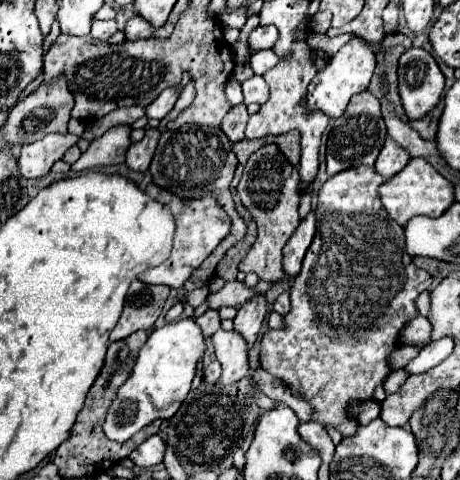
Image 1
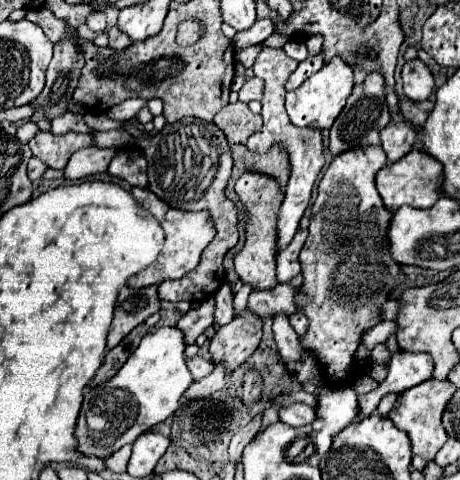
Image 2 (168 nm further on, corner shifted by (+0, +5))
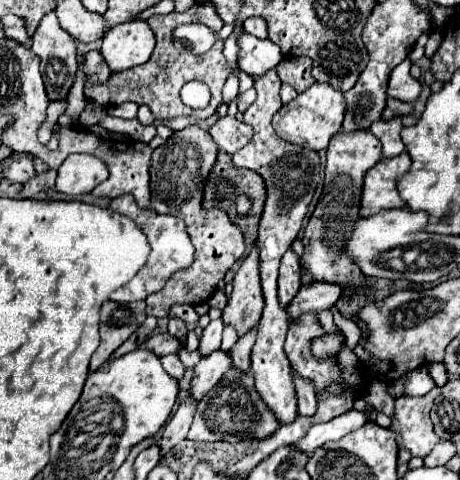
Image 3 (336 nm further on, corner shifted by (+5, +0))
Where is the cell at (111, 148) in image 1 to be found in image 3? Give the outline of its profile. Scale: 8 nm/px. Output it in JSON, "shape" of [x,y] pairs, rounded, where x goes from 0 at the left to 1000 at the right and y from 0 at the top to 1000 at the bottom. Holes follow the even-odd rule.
{"shape":[[[150,323],[124,356],[124,394],[146,406],[176,406],[233,373],[228,340],[202,323]]]}

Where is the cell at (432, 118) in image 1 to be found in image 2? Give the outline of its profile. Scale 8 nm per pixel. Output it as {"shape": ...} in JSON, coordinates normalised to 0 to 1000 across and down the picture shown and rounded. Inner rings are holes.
{"shape":[[[870,204],[870,238],[883,246],[883,250],[896,250],[900,258],[917,263],[930,246],[930,233],[939,229],[943,213],[926,208],[926,213],[896,213],[887,204]]]}

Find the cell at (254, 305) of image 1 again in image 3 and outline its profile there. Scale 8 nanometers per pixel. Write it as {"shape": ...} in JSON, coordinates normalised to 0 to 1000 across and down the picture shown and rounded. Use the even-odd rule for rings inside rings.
{"shape":[[[472,727],[450,744],[437,744],[437,752],[424,760],[420,794],[415,794],[415,819],[424,831],[441,831],[450,815],[459,815],[472,794],[507,765],[507,748],[498,731]]]}

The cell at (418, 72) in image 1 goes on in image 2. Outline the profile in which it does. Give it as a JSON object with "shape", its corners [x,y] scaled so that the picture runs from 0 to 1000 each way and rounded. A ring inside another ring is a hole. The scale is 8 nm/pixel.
{"shape":[[[909,121],[896,129],[883,129],[874,142],[874,171],[878,171],[878,196],[891,208],[930,208],[930,200],[943,188],[943,163],[930,138]]]}

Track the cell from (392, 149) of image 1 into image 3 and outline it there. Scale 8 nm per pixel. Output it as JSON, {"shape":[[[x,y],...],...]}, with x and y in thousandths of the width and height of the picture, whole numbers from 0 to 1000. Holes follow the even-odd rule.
{"shape":[[[876,240],[859,244],[850,252],[820,252],[807,260],[807,277],[828,294],[833,302],[833,327],[850,331],[863,327],[880,315],[880,302],[872,294],[872,269],[893,265],[907,256],[907,244],[898,240]]]}

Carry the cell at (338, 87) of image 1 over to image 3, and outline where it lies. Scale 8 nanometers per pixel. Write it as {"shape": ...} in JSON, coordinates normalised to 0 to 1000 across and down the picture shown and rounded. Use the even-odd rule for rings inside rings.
{"shape":[[[680,173],[672,185],[650,194],[637,210],[615,219],[598,244],[593,244],[593,269],[598,277],[641,302],[659,302],[685,315],[698,315],[715,302],[720,285],[741,269],[750,235],[750,202],[737,185],[711,173]]]}

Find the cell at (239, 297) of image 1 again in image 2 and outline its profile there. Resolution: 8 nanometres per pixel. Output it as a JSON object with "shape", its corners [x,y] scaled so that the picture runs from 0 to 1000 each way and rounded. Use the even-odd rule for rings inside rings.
{"shape":[[[604,592],[596,604],[557,604],[539,621],[539,646],[557,650],[565,663],[617,654],[635,658],[648,650],[648,633],[639,633],[639,617],[648,600],[630,592]]]}

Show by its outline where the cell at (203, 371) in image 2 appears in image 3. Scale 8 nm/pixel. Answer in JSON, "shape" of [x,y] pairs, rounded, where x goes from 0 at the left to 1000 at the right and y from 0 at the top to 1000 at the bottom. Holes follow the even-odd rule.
{"shape":[[[359,740],[350,744],[350,756],[354,756],[354,769],[380,785],[380,790],[398,790],[398,777],[402,777],[402,765],[393,756],[393,748],[385,740]]]}

